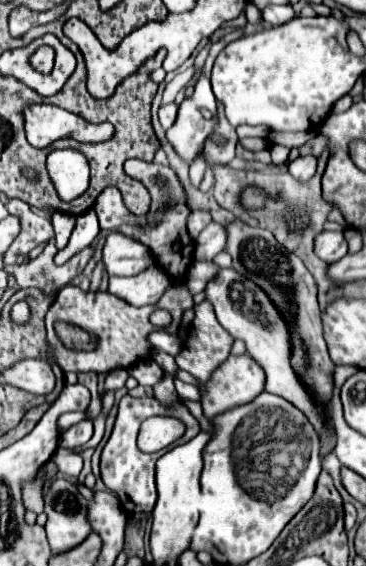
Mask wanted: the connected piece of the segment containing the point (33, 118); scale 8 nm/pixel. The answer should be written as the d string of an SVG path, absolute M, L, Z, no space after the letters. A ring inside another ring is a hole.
M33 104L25 110L25 130L29 144L37 148L45 148L65 136L79 142L103 142L113 136L113 126L107 122L89 124L73 112L47 104Z

